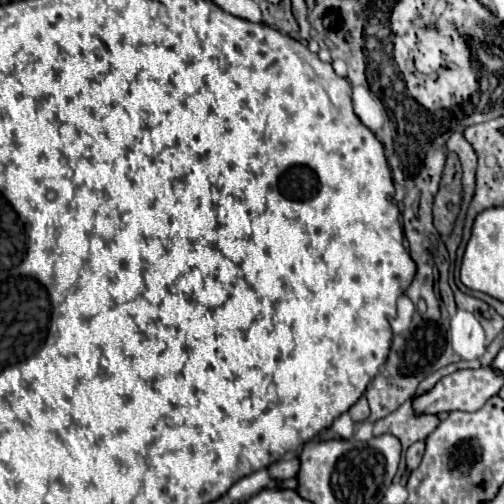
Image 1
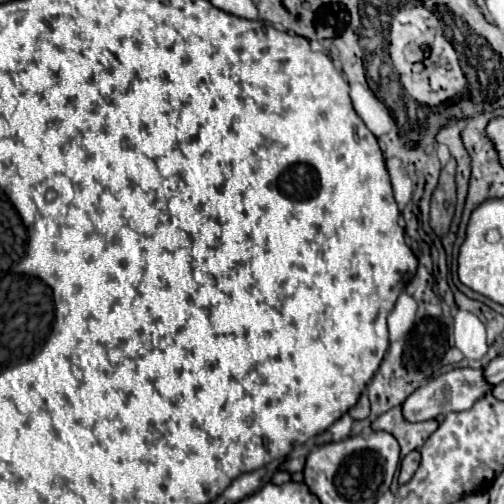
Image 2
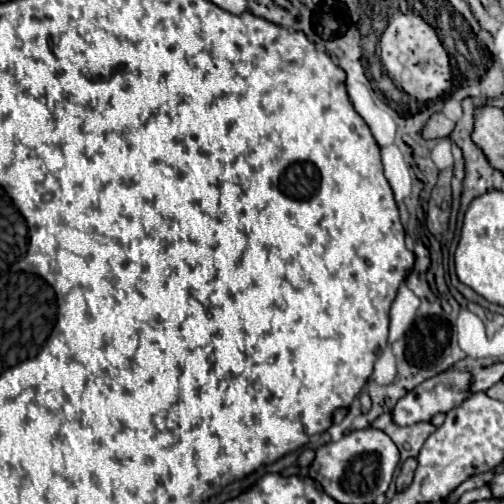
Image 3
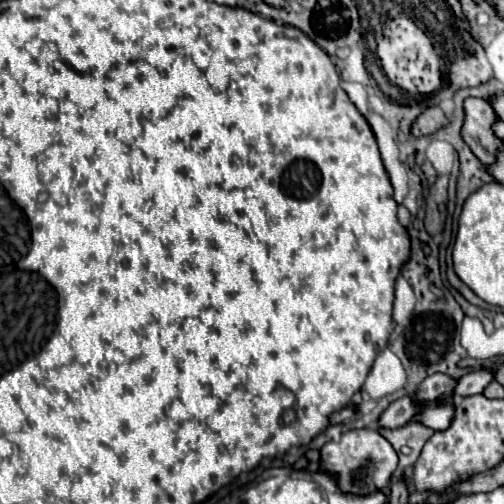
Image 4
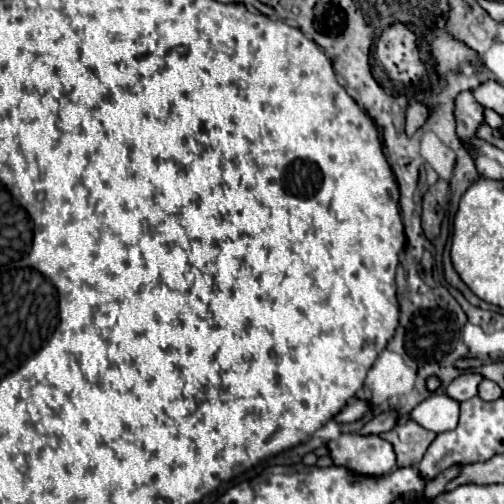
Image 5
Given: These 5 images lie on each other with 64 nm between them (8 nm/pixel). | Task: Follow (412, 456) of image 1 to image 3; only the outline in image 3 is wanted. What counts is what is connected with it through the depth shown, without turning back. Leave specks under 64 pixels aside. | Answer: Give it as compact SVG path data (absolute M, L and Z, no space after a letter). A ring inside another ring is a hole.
M408 458L402 462L402 468L400 468L400 474L396 478L396 490L404 490L410 482L412 482L412 476L414 476L414 470L418 466L418 460L416 458Z

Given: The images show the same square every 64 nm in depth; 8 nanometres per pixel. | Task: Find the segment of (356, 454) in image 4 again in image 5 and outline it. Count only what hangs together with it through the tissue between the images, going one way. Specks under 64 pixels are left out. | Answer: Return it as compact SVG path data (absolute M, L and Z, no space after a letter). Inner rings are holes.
M342 434L338 440L328 442L328 452L336 466L348 466L356 476L380 478L396 468L392 444L376 434Z

